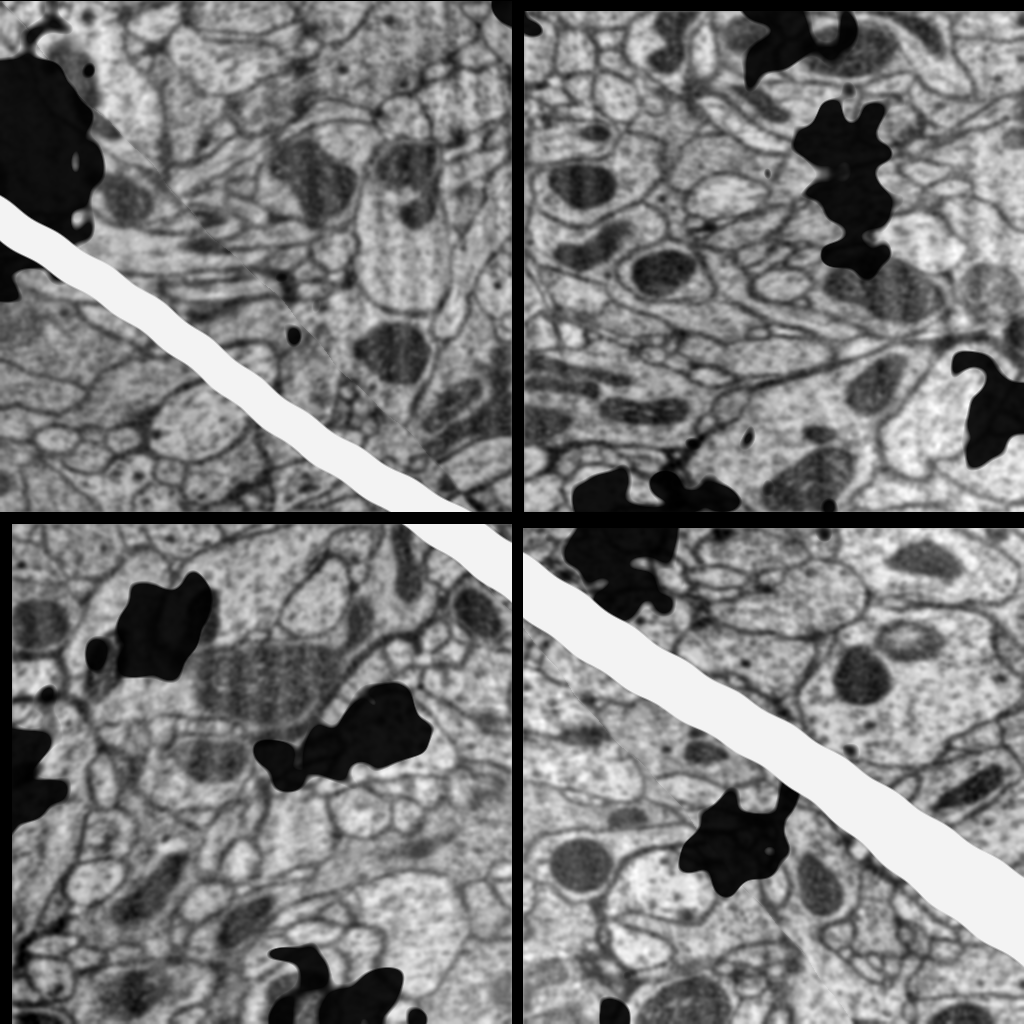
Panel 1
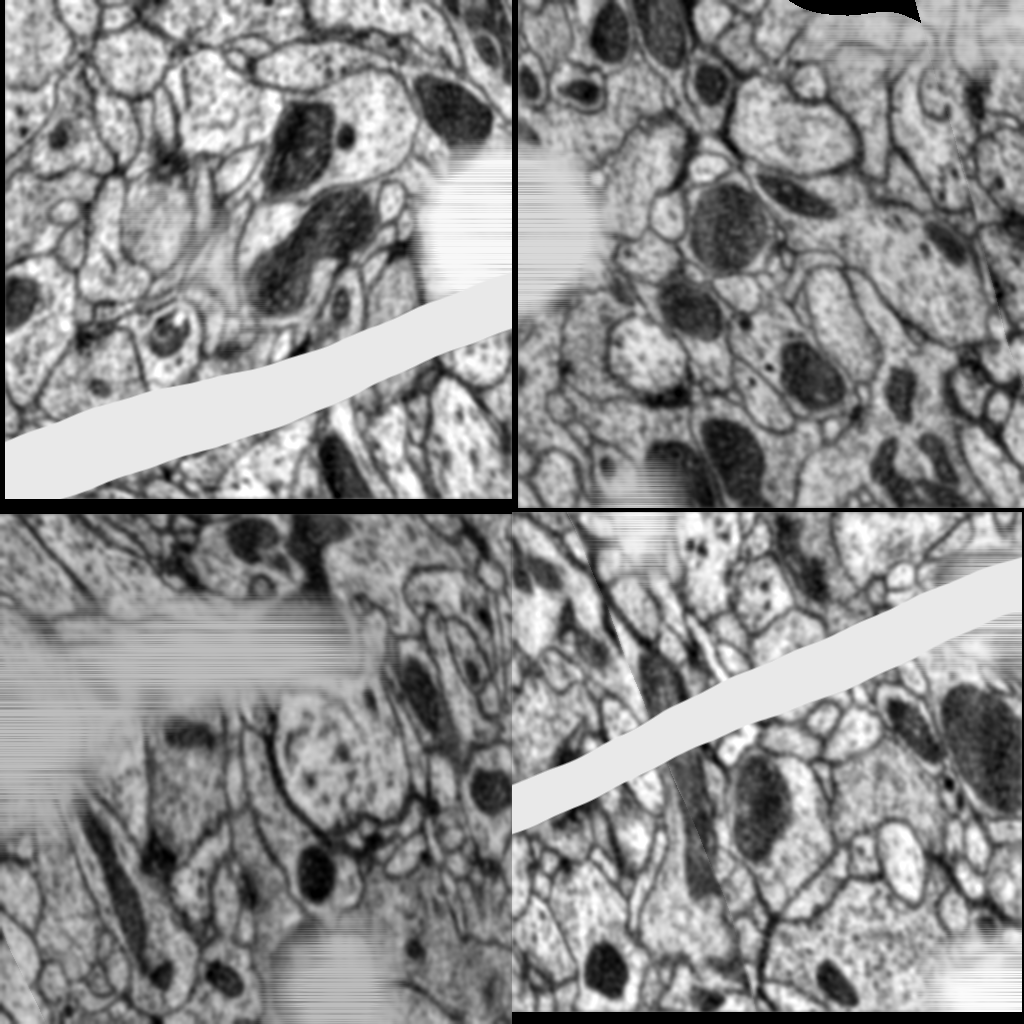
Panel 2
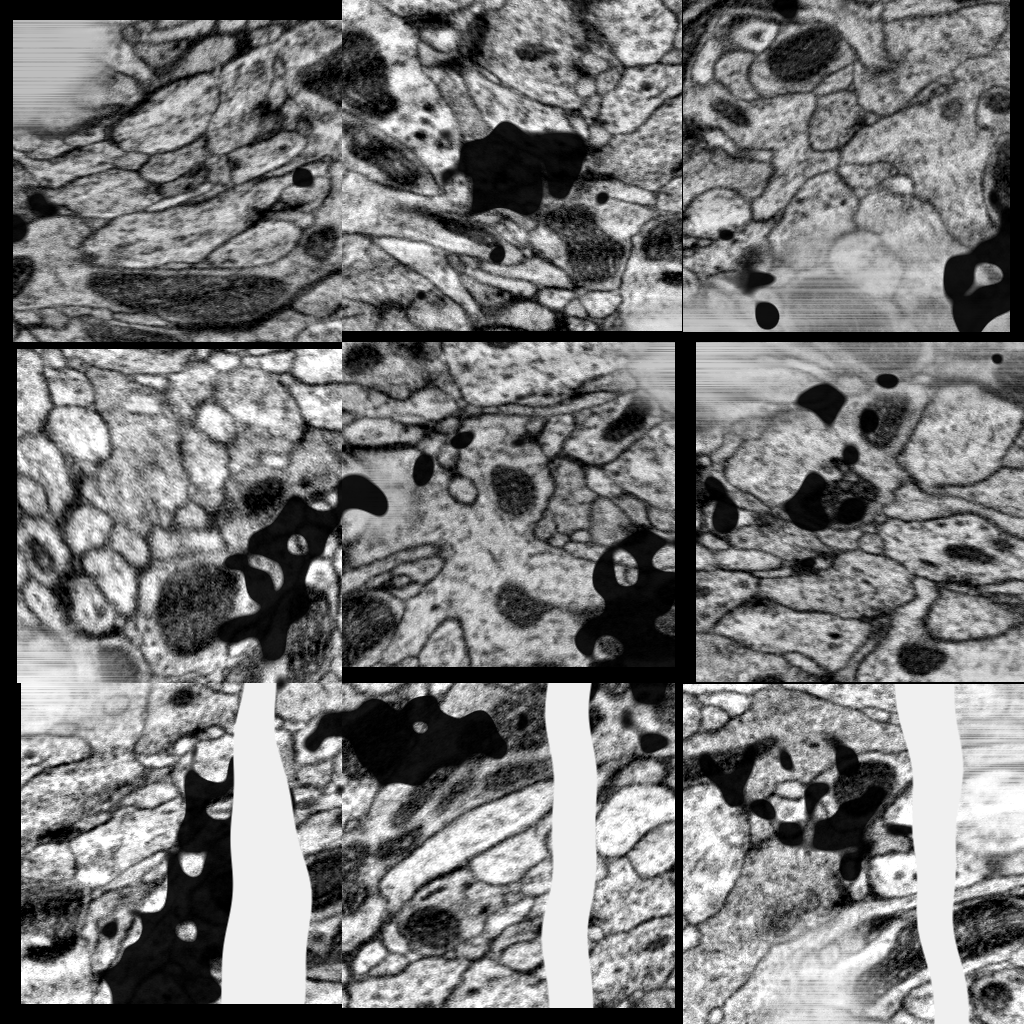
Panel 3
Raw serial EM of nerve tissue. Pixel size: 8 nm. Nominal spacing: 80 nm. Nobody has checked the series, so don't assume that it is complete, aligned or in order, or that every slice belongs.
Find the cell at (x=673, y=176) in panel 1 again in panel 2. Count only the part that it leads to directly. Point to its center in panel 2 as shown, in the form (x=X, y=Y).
(x=585, y=367)

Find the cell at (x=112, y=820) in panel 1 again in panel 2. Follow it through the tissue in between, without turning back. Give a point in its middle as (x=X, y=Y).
(x=866, y=859)

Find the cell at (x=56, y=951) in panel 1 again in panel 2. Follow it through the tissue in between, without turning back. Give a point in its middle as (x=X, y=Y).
(x=973, y=884)

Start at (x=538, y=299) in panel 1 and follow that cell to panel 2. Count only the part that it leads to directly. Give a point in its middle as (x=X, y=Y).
(x=371, y=0)

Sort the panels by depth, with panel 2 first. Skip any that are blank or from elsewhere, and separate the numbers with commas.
2, 3, 1

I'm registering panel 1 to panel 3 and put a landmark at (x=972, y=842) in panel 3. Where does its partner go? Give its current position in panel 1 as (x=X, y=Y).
(x=662, y=920)

